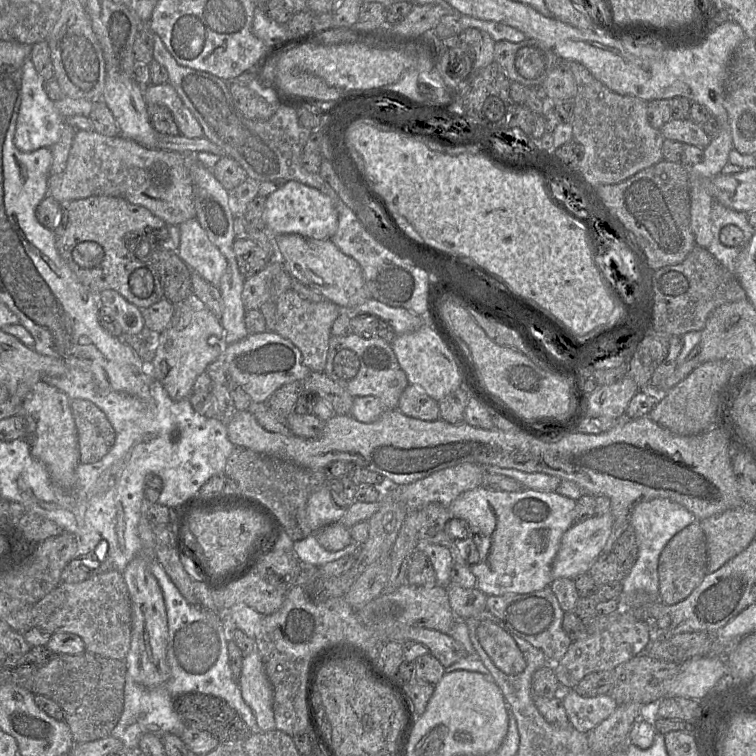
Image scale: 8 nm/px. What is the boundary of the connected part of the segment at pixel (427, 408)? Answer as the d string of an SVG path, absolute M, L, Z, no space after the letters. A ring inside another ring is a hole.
M412 384L400 395L397 409L404 415L424 421L440 419L438 401L432 399L423 389Z

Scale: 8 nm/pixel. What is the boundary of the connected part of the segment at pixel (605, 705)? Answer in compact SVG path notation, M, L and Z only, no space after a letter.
M570 689L563 690L558 697L563 701L570 725L582 733L588 733L599 726L618 706L610 694L583 697Z

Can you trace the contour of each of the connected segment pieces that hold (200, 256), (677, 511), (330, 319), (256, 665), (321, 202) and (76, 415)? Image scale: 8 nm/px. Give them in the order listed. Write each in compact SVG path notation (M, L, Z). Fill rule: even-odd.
M196 218L189 219L178 227L180 231L180 246L177 250L179 257L207 282L219 286L227 267L225 256L210 241Z
M666 498L640 502L632 508L629 516L629 525L632 526L636 534L638 556L631 570L621 581L623 597L635 595L637 592L645 592L651 598L659 600L657 571L659 556L664 547L674 539L678 532L695 521L698 520L690 511Z
M289 289L276 300L276 325L275 333L290 341L302 354L303 364L311 372L324 372L331 328L338 317L344 311L333 302L323 299L320 302L312 302L302 298L296 291Z
M256 648L242 660L238 682L241 695L251 708L260 731L276 729L273 713L273 688L264 670L261 656Z
M295 180L285 182L266 197L265 229L272 235L299 234L314 239L330 239L338 228L339 214L331 198L320 190Z
M73 399L70 407L77 429L79 461L95 463L113 447L114 429L104 412L89 400Z

